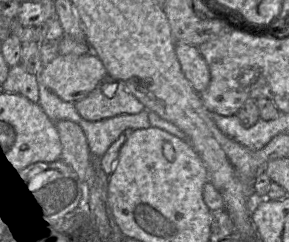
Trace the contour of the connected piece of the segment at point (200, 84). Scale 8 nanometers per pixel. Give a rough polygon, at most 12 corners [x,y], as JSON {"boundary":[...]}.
{"boundary":[[176,42],[185,77],[204,92],[211,75],[198,46]]}

